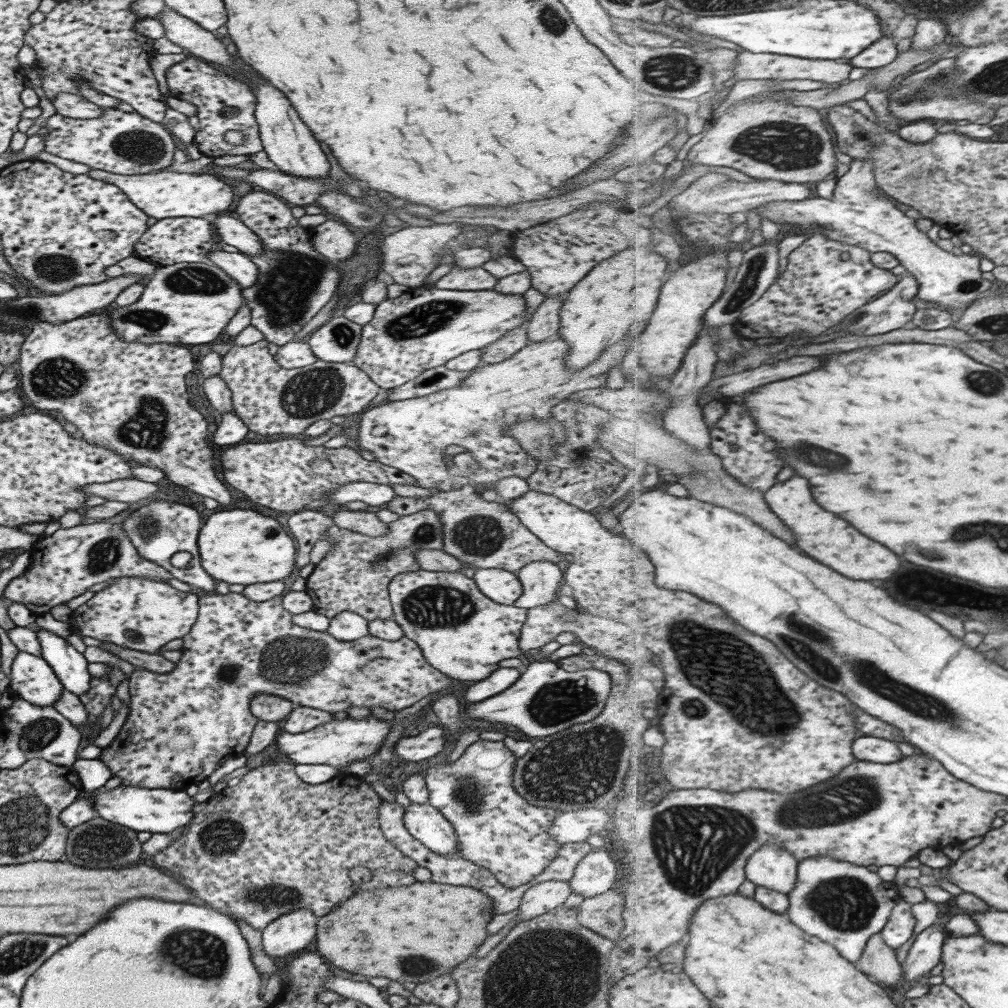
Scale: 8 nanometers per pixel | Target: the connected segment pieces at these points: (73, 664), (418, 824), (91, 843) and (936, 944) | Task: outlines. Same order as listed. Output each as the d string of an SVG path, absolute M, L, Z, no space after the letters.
M39 628L35 632L39 641L40 657L51 667L54 675L62 684L62 688L72 692L75 696L86 693L90 685L90 675L82 653L75 651L67 643L67 639Z
M409 801L403 809L403 826L414 841L435 854L456 856L457 836L453 833L453 827L434 806L427 802L417 804Z
M95 816L68 830L64 854L68 864L82 868L127 868L141 858L142 851L133 830Z
M933 925L917 933L902 963L903 979L915 983L919 978L942 962L943 945L946 942L946 927Z

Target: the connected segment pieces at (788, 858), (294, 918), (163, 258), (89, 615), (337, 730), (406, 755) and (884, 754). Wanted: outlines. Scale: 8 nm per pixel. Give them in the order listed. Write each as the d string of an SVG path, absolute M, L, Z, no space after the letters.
M767 844L751 855L746 865L746 877L756 885L789 895L798 884L799 864L791 851Z
M297 909L278 916L267 923L261 931L261 946L271 959L287 958L314 942L316 917L309 909Z
M175 217L162 218L143 231L134 244L133 255L152 265L167 266L177 263L198 263L216 246L216 237L209 218Z
M119 577L72 610L67 623L73 636L89 636L139 652L157 653L169 640L188 634L197 613L198 597L195 593L177 591L164 581Z
M372 715L365 719L331 719L305 732L283 732L275 738L277 752L287 756L294 764L328 764L337 772L343 772L351 761L377 758L376 753L389 732L392 722L375 719Z
M439 726L419 729L419 733L410 736L401 735L393 745L393 754L409 762L419 762L439 754L443 750L445 738Z
M863 736L855 740L855 756L859 760L867 762L899 762L903 758L897 742L885 740L885 738L873 738L873 736Z

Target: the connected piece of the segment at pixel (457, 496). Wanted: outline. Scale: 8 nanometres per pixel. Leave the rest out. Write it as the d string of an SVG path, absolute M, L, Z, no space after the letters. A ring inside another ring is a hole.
M462 486L459 490L438 492L431 497L401 498L395 496L386 505L386 509L401 515L413 514L422 510L430 510L440 516L442 522L442 551L454 556L465 566L477 566L479 569L494 568L516 572L522 566L536 560L548 560L555 564L564 557L560 552L545 546L530 530L520 523L520 520L510 511L503 502L485 502L472 486Z

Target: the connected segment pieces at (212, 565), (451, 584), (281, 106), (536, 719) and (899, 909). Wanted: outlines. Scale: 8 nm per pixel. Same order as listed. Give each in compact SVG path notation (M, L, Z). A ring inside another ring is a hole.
M234 508L212 513L197 535L196 547L202 569L215 581L227 584L273 582L285 578L293 568L293 539L281 523L251 509Z
M414 570L413 572L396 574L387 585L388 599L391 603L392 608L392 620L395 621L402 634L411 639L419 647L421 654L424 659L440 673L445 674L451 680L457 680L457 682L464 682L467 680L472 680L474 683L487 678L491 672L493 672L498 667L498 662L500 660L505 660L508 658L515 658L522 656L520 650L518 649L518 636L520 634L521 626L523 626L526 620L526 610L524 608L519 608L513 605L505 606L497 602L493 602L490 598L483 596L479 589L476 587L474 580L472 578L467 578L463 575L462 571L428 571L428 570Z
M255 76L255 80L251 79L250 83L255 86L254 119L258 126L262 152L265 152L278 171L317 181L326 177L329 170L327 158L316 138L312 136L312 132L299 120L295 109L291 108L283 93L267 81L263 82L261 77Z
M531 660L509 688L481 702L472 703L465 714L472 722L484 720L492 728L500 724L515 726L535 740L594 719L604 707L609 692L610 676L602 670L567 672L551 660Z
M901 901L893 909L886 928L880 933L883 935L885 942L895 949L907 944L913 938L917 928L918 919L915 918L912 905L909 902Z

